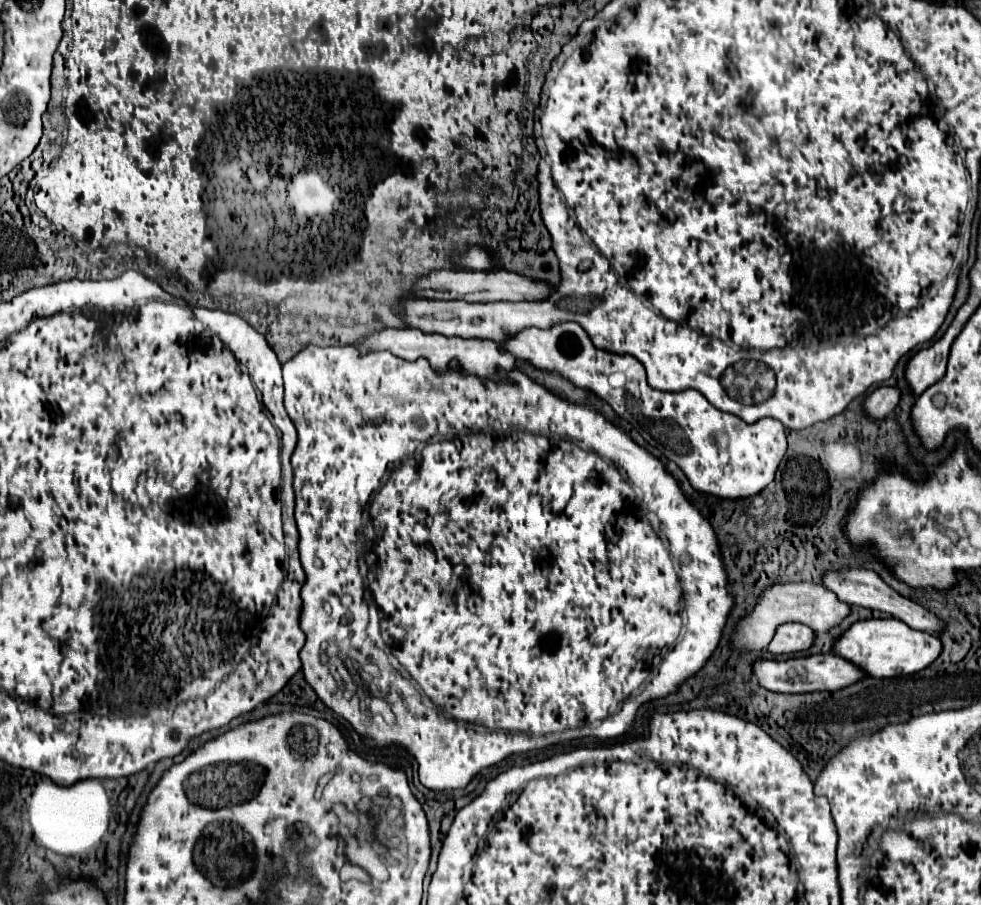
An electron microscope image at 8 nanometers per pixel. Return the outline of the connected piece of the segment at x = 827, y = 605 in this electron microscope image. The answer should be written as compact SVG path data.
M811 582L771 584L761 592L755 608L749 610L737 622L737 626L731 634L731 650L739 652L739 654L743 654L743 652L761 654L767 648L767 644L771 642L773 632L779 624L799 622L799 624L809 626L815 632L827 632L829 628L837 626L847 614L849 614L849 606L845 602L839 602L837 596L821 584L811 584Z

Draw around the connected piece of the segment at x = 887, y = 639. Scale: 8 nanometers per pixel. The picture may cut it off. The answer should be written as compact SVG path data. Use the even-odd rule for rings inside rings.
M869 618L855 622L833 642L833 654L849 660L861 672L875 678L913 674L929 666L939 656L939 640L929 632L915 630L897 618Z

